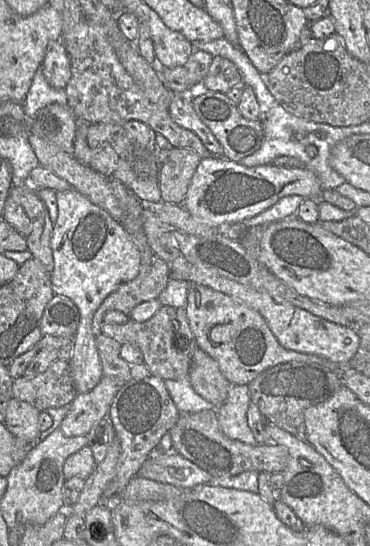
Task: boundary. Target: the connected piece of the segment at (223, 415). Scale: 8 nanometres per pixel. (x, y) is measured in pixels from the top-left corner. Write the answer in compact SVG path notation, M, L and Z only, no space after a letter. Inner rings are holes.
M229 384L226 400L217 409L222 432L230 439L255 446L257 442L247 422L251 399L248 385Z

